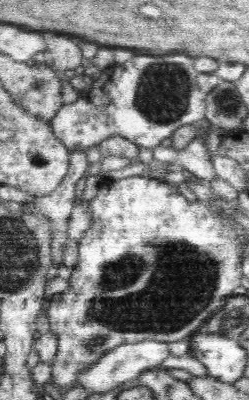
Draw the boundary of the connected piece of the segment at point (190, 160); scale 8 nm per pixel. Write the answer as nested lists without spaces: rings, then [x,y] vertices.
[[[206,118],[197,121],[193,125],[200,130],[200,133],[193,141],[181,150],[164,147],[160,144],[155,146],[153,149],[154,161],[182,166],[183,169],[192,172],[197,178],[211,182],[211,180],[215,180],[217,177],[217,173],[215,173],[213,168],[212,156],[205,145],[205,138],[213,126]]]

